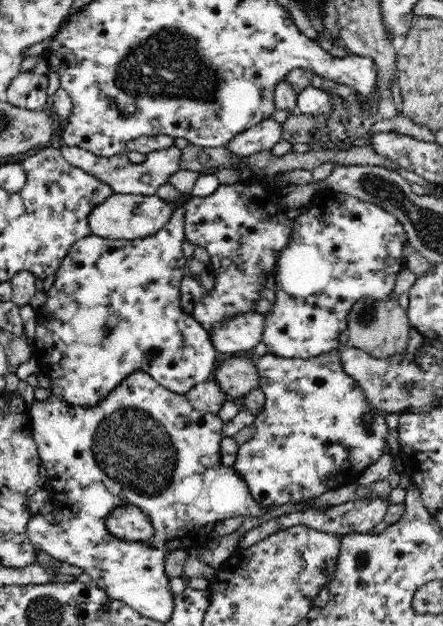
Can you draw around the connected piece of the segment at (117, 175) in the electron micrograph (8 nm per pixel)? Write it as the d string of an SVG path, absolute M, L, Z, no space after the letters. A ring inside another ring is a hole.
M58 145L65 160L75 167L84 169L89 175L94 175L103 183L106 183L115 194L133 194L133 195L156 195L157 189L161 185L168 183L169 177L173 173L181 170L182 149L176 146L167 149L160 149L146 154L146 158L141 163L133 163L127 158L126 152L111 157L99 157L90 151L80 147Z

